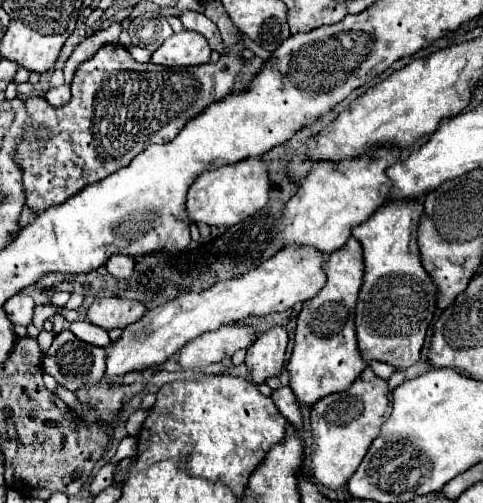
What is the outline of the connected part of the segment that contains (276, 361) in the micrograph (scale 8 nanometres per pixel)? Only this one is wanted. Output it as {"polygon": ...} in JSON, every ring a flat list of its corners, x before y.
{"polygon":[[272,327,258,335,256,343,246,351,246,367,254,385,266,383,268,377,278,377,284,365,288,333,284,327]]}

